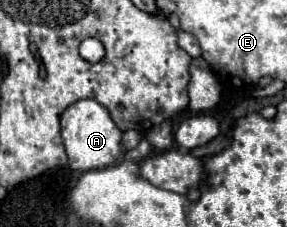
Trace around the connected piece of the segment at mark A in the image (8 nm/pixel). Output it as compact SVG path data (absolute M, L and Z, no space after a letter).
M81 99L69 105L61 115L61 137L69 157L69 167L73 171L103 169L115 163L121 151L121 131L111 121L111 115L93 99Z

